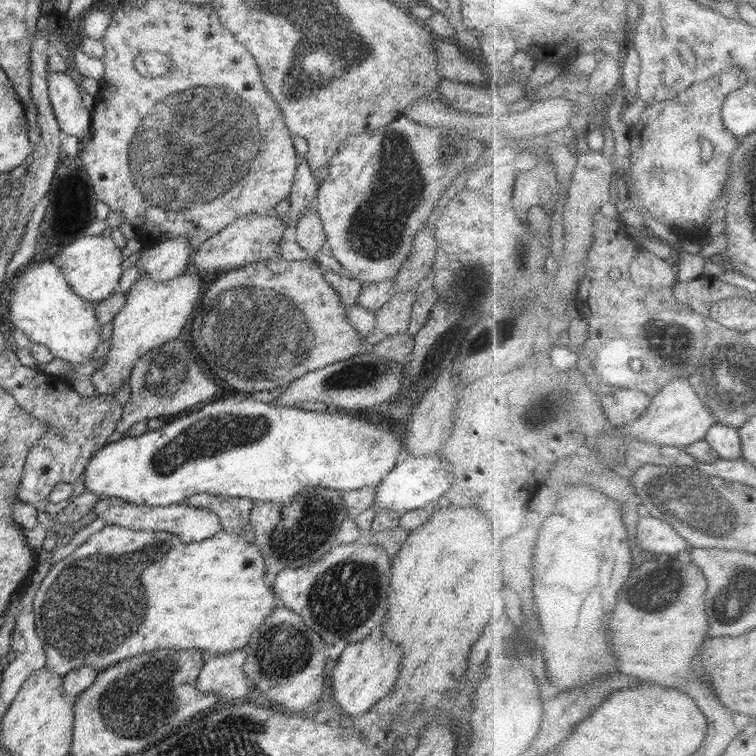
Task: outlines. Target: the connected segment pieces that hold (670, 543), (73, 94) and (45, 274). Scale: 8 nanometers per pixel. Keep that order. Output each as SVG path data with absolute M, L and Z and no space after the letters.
M652 514L648 517L635 518L638 524L636 536L643 549L654 554L684 556L690 554L689 540L670 522L661 520Z
M69 71L50 72L47 75L47 89L62 135L77 136L79 140L88 135L92 113L82 102L79 80Z
M33 260L26 267L18 271L18 286L14 285L14 288L7 288L10 293L9 315L14 327L20 328L32 343L44 344L44 346L52 351L55 358L66 360L72 366L90 362L90 356L94 354L94 350L102 342L100 330L102 330L103 326L98 321L98 317L96 317L96 311L94 311L96 304L76 295L72 287L68 285L68 279L62 274L58 266L54 265L51 260L42 262Z

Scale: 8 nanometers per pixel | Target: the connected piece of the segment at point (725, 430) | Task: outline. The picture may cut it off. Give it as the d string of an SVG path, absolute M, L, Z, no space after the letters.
M716 423L706 440L721 458L736 460L744 457L744 441L738 427Z

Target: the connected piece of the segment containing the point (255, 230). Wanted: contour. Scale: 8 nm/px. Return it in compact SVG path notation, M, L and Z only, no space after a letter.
M272 210L264 215L246 213L246 215L238 217L238 220L234 220L232 224L208 238L206 242L194 250L190 270L206 274L220 270L229 271L230 269L242 268L250 263L277 259L280 240L283 240L282 234L288 227L288 223L286 223L285 218L280 219L273 215L274 213L275 211Z

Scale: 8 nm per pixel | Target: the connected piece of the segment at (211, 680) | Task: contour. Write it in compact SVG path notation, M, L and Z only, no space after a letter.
M236 650L222 656L210 656L206 666L200 670L196 689L216 694L220 700L242 698L254 690L254 681L244 677L246 652Z

